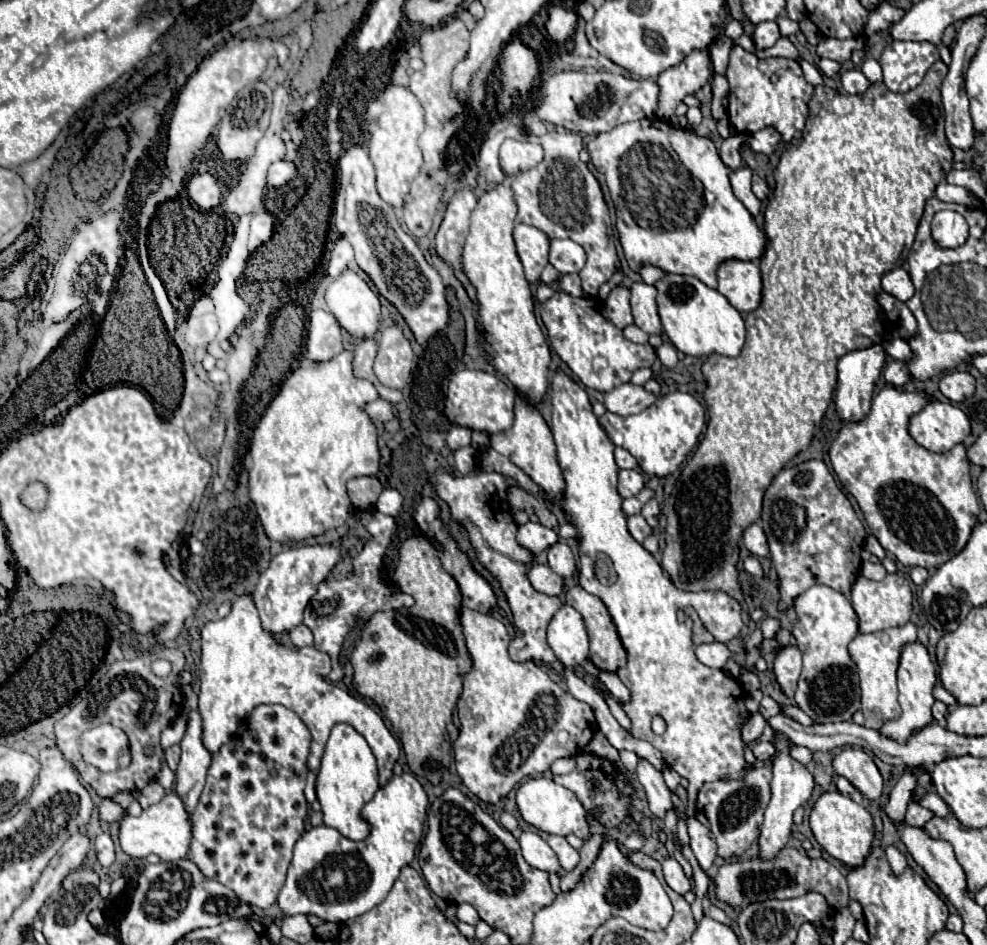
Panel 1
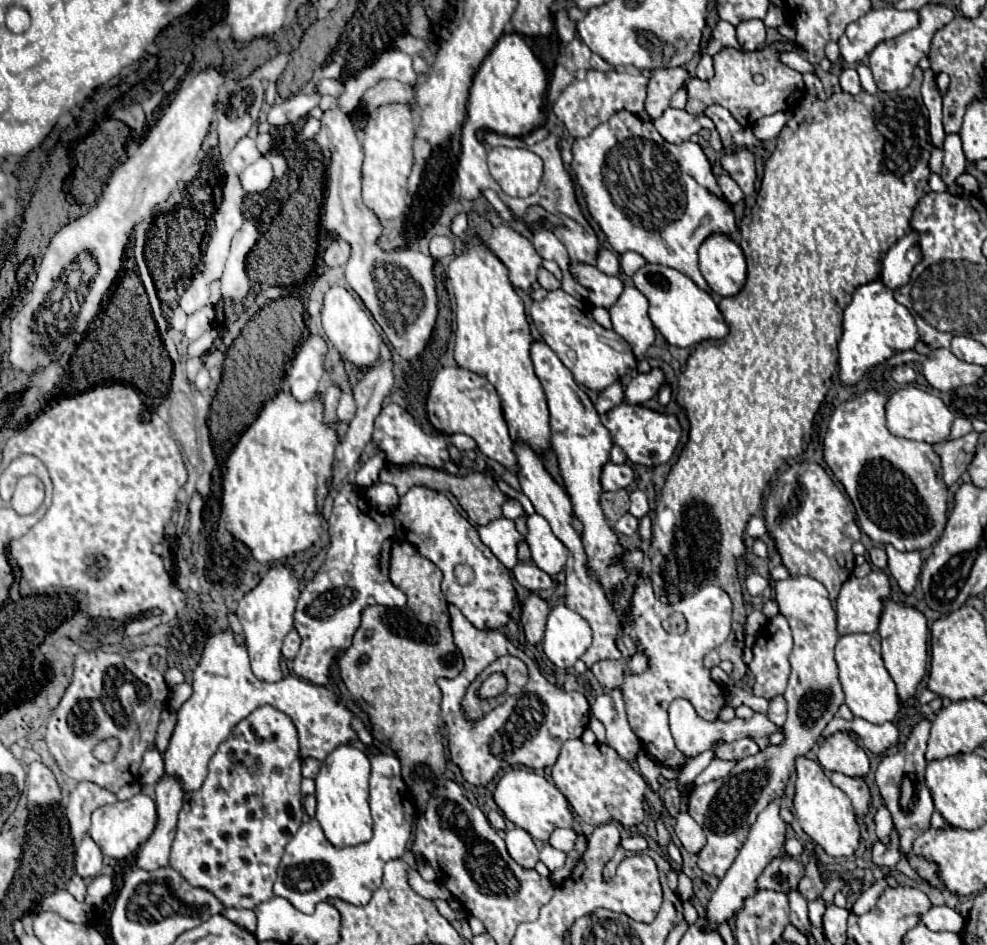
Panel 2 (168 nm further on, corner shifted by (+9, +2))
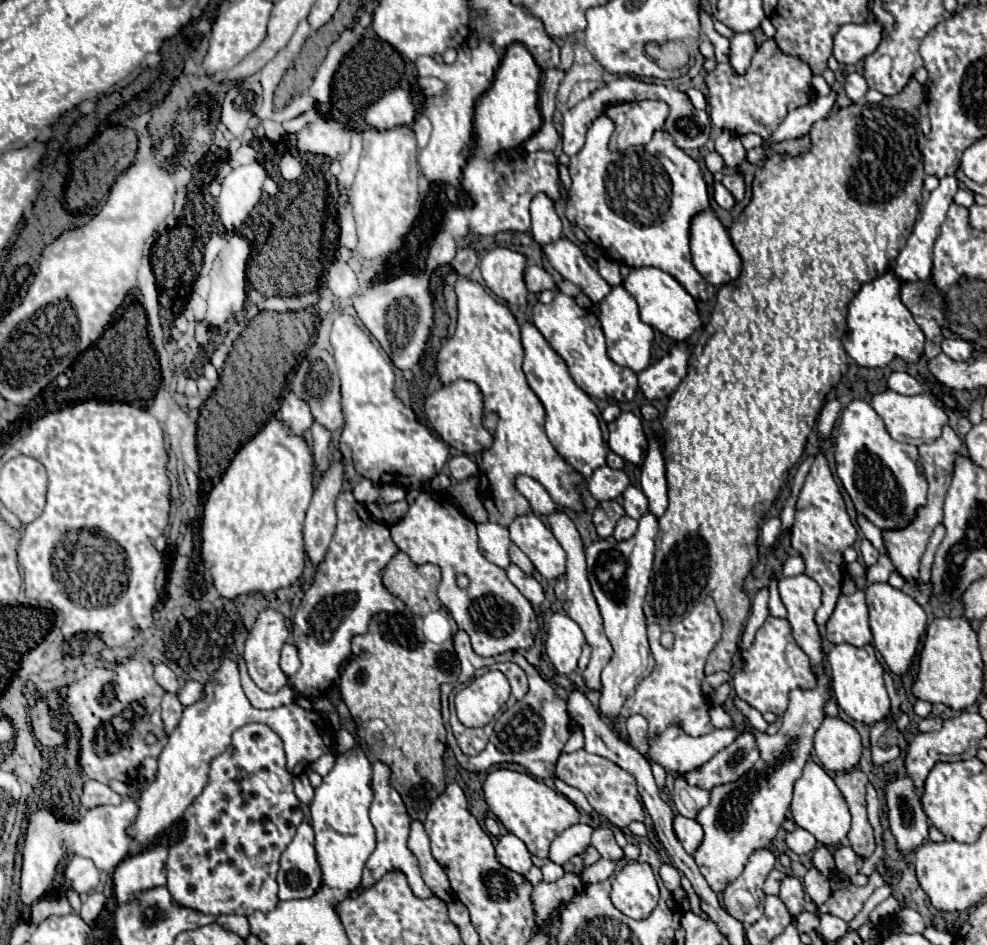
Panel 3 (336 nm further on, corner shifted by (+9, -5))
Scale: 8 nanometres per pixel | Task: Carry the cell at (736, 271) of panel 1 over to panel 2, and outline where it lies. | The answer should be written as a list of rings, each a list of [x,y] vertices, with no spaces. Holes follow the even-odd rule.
[[[726,235],[708,237],[700,251],[700,271],[712,293],[734,297],[746,281],[746,259],[738,243]]]

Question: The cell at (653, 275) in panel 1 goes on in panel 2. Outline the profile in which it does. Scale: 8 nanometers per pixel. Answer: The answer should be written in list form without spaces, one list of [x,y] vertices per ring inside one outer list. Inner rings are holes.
[[[628,251],[628,253],[622,253],[620,255],[620,267],[622,267],[622,271],[628,275],[628,277],[632,277],[638,269],[642,269],[646,265],[646,261],[644,261],[644,257],[640,257],[638,253],[632,253],[632,251]]]

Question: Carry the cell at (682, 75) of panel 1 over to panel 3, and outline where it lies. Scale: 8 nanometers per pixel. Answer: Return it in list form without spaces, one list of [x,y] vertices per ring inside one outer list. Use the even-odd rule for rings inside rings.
[[[640,100],[624,104],[608,104],[604,116],[614,122],[610,150],[626,150],[628,146],[648,144],[656,130],[664,128],[668,106],[658,100]]]

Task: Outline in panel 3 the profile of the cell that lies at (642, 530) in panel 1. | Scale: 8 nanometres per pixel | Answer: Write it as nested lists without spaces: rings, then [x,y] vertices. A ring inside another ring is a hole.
[[[622,516],[622,518],[618,520],[616,528],[614,528],[614,538],[616,538],[616,540],[628,540],[628,538],[632,538],[634,532],[636,532],[636,526],[638,526],[638,522],[636,522],[634,518]]]

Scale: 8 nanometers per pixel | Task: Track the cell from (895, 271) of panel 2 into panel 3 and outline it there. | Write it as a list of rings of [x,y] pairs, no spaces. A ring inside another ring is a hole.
[[[946,176],[940,180],[940,186],[930,192],[926,204],[922,206],[922,214],[914,226],[914,232],[910,234],[906,246],[900,250],[896,262],[894,262],[894,274],[900,278],[900,280],[906,280],[906,282],[924,282],[928,280],[930,272],[932,272],[932,248],[934,248],[934,242],[936,242],[936,236],[940,234],[940,224],[944,222],[944,216],[948,212],[948,206],[952,204],[952,196],[956,194],[958,190],[958,180],[954,176]]]

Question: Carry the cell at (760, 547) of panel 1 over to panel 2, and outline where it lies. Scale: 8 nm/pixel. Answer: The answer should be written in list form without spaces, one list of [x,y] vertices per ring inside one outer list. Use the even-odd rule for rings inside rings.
[[[752,517],[752,519],[748,521],[746,535],[748,535],[748,537],[752,537],[752,539],[762,539],[762,537],[766,535],[766,527],[764,527],[762,517]]]

